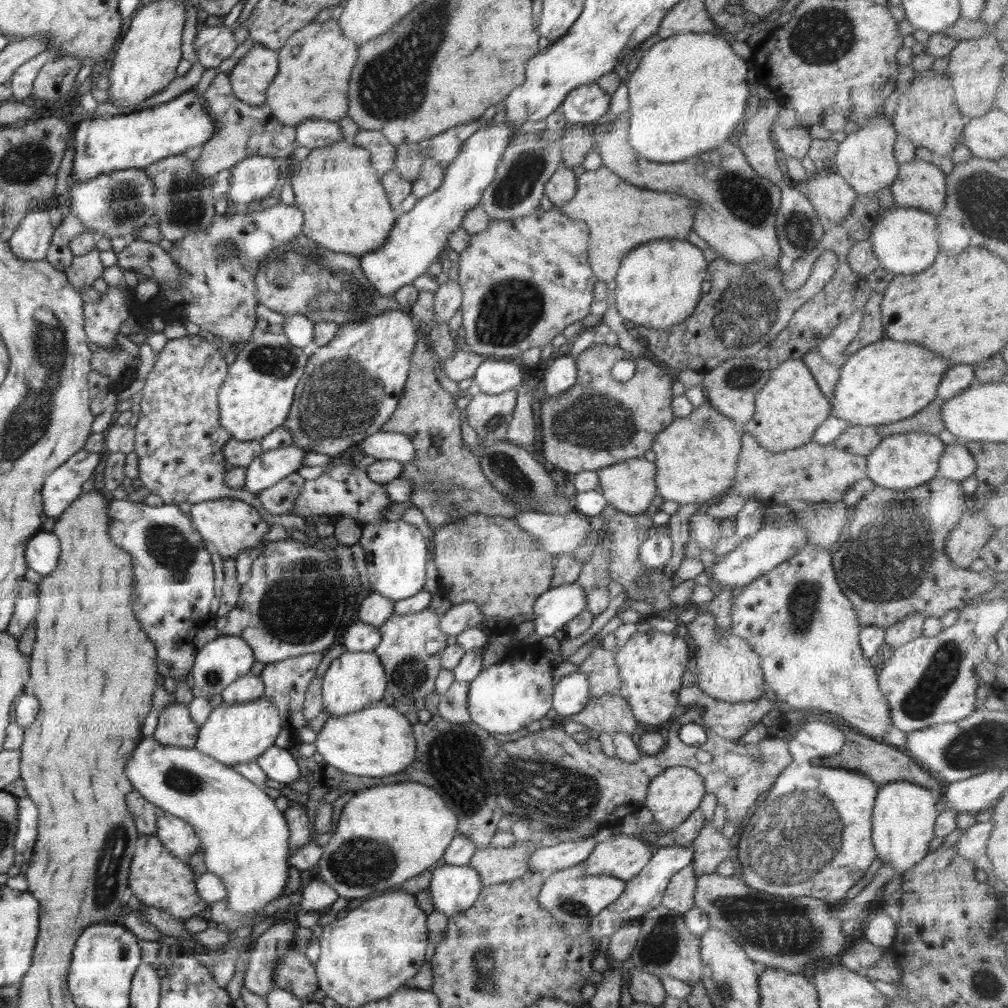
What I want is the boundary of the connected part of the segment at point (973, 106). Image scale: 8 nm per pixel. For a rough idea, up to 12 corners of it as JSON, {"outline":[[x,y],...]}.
{"outline":[[988,30],[960,41],[946,70],[968,119],[994,104],[1006,60]]}

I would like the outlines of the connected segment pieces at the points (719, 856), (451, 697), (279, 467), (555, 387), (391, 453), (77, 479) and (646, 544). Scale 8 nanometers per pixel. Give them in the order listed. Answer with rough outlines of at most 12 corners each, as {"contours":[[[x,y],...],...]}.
{"contours":[[[711,822],[692,842],[694,873],[717,873],[732,846]],[[454,681],[439,696],[437,714],[450,723],[470,721],[469,683]],[[294,444],[263,452],[246,467],[244,490],[258,495],[298,472]],[[564,349],[544,372],[546,397],[566,393],[578,380],[575,361]],[[378,431],[355,444],[377,459],[412,462],[412,441],[400,432]],[[80,450],[47,478],[42,510],[56,518],[82,494],[100,457]],[[668,524],[652,526],[639,547],[646,568],[672,556]]]}

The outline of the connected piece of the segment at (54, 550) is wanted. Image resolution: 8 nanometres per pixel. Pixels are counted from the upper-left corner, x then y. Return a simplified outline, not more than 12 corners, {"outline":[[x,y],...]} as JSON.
{"outline":[[40,531],[28,542],[28,566],[44,577],[57,567],[58,537]]}

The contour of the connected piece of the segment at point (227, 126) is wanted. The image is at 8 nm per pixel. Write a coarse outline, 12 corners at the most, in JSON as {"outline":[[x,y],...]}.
{"outline":[[218,72],[203,94],[216,133],[193,156],[212,183],[249,156],[284,158],[295,128],[233,95]]}

